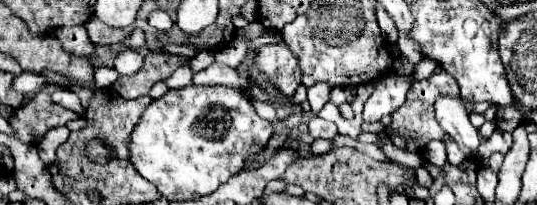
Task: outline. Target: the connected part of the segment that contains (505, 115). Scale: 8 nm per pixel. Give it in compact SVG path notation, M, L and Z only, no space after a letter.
M497 108L497 128L513 132L521 124L521 114L513 108Z

